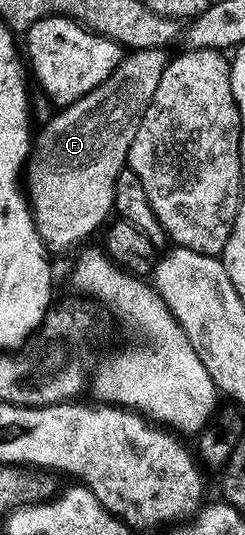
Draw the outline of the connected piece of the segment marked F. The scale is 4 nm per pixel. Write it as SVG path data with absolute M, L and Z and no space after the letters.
M166 49L130 51L101 85L81 96L81 100L56 109L56 114L40 130L38 127L27 156L25 193L31 207L31 219L35 221L35 231L48 251L67 250L85 241L99 225L102 227L112 217L117 176L127 166L127 153L133 144L139 119L153 100L161 72L167 67L167 53Z

